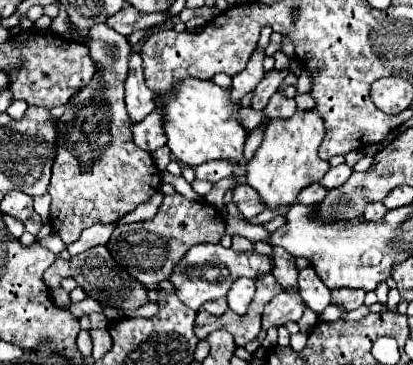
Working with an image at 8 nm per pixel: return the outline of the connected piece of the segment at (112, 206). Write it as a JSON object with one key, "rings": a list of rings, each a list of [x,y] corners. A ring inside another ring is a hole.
{"rings":[[[97,24],[89,32],[89,52],[97,64],[97,76],[81,90],[77,96],[75,108],[67,110],[59,118],[59,136],[57,136],[57,156],[53,164],[53,176],[49,184],[51,194],[51,228],[65,242],[71,244],[77,236],[93,226],[93,224],[113,224],[125,214],[133,212],[139,204],[147,202],[161,188],[161,172],[155,166],[151,152],[139,148],[133,142],[133,122],[125,108],[125,88],[123,82],[127,78],[127,60],[131,46],[125,36],[113,32],[107,24]]]}

